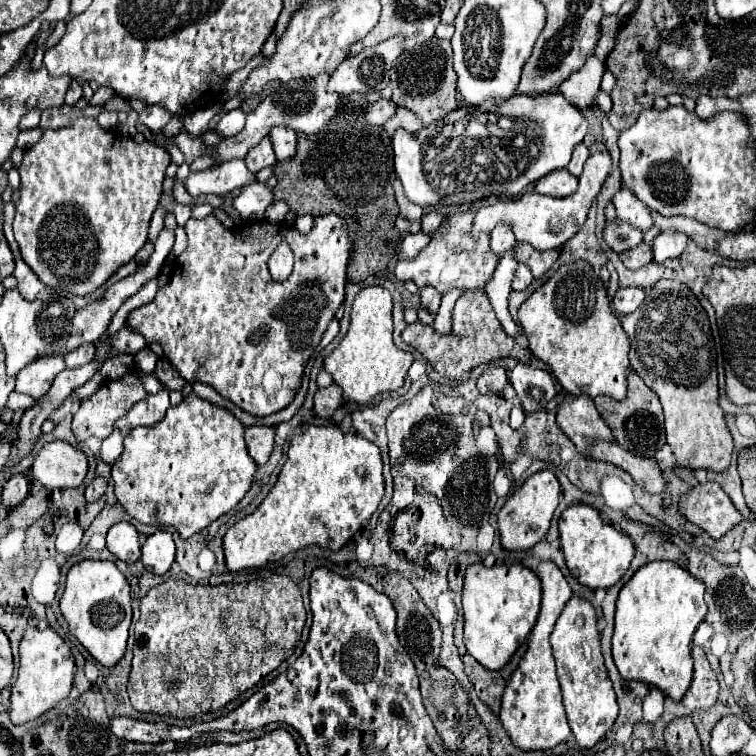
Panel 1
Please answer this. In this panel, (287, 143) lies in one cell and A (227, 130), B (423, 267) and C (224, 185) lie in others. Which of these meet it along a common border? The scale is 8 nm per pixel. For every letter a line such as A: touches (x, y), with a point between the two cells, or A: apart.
A: apart
B: apart
C: apart

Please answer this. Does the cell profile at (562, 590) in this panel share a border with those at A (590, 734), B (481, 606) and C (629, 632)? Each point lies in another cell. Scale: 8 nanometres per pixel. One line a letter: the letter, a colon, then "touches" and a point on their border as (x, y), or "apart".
A: touches (556, 668)
B: touches (540, 603)
C: apart

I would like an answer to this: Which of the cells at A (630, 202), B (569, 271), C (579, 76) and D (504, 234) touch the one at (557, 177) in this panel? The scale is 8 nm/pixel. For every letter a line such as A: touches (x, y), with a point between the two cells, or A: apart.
A: apart
B: apart
C: apart
D: apart

